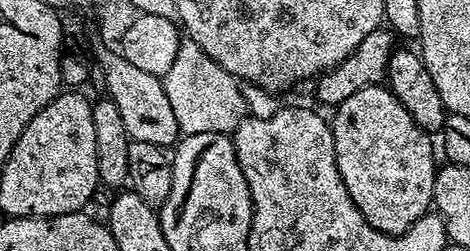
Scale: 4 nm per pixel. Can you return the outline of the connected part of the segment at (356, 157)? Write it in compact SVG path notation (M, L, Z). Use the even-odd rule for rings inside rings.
M377 84L358 88L354 96L346 96L342 104L335 107L331 115L330 125L334 136L334 152L338 172L342 176L342 184L346 184L346 192L350 192L350 200L362 212L371 226L383 234L404 234L423 214L429 213L433 205L434 184L438 169L438 158L434 153L434 142L427 133L402 108L387 85Z

